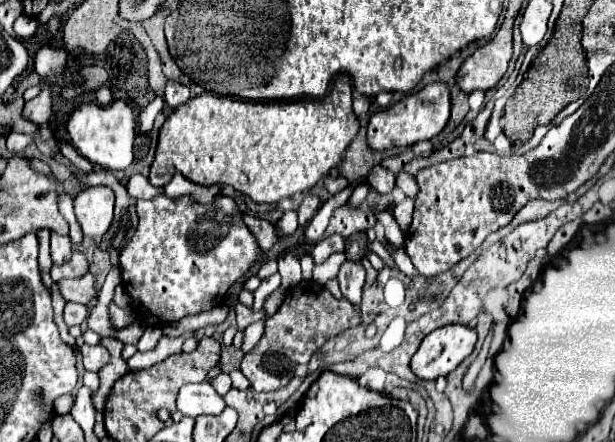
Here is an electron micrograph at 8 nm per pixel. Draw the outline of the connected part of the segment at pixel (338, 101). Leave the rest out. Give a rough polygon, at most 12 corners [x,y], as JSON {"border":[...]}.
{"border":[[352,81],[320,99],[204,93],[164,121],[176,169],[256,203],[306,193],[360,123]]}

